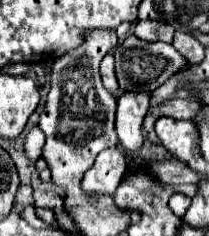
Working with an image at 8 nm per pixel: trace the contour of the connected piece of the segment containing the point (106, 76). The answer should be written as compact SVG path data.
M107 53L107 55L103 57L103 61L101 61L101 81L103 81L103 87L105 87L107 91L111 91L111 93L119 91L119 83L117 83L113 65L115 65L115 59L113 59L111 53Z

